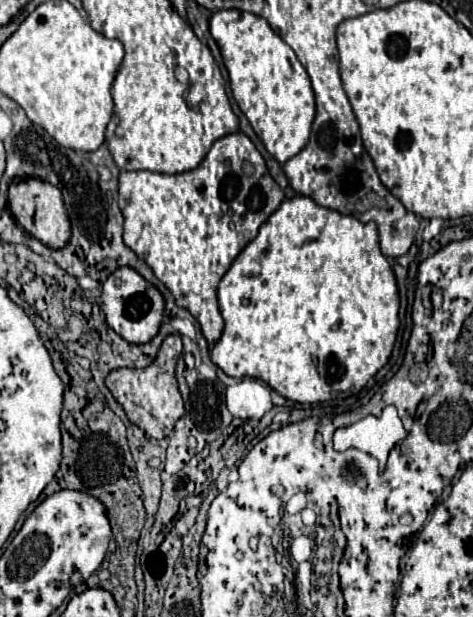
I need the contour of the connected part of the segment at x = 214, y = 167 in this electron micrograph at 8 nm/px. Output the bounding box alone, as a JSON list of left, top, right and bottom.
[120,132,284,346]

